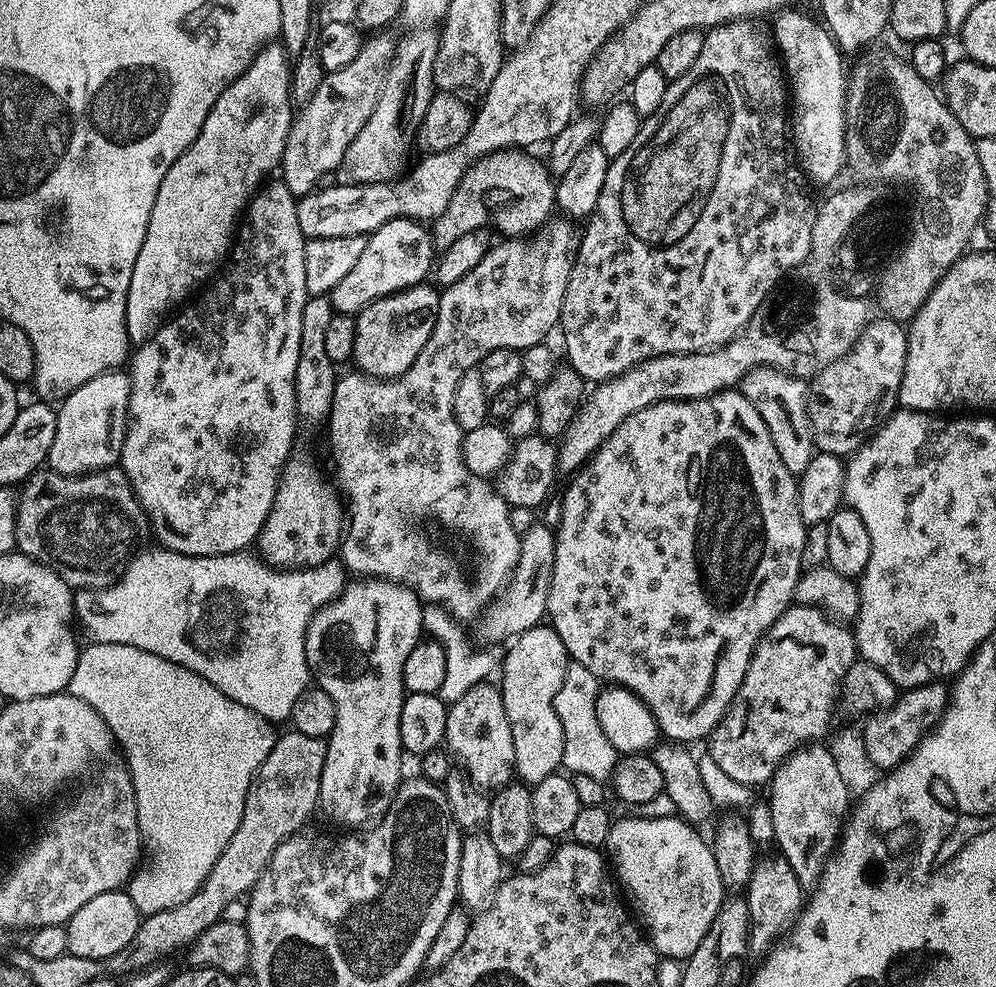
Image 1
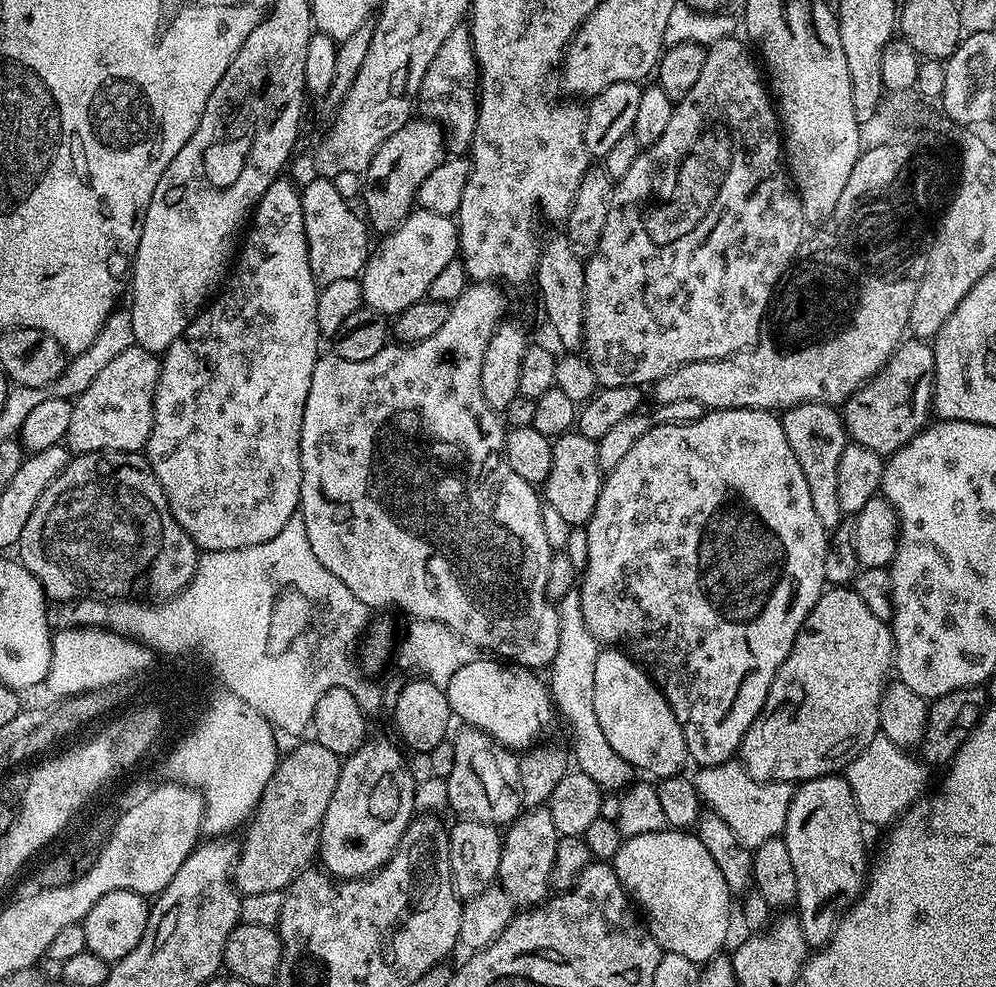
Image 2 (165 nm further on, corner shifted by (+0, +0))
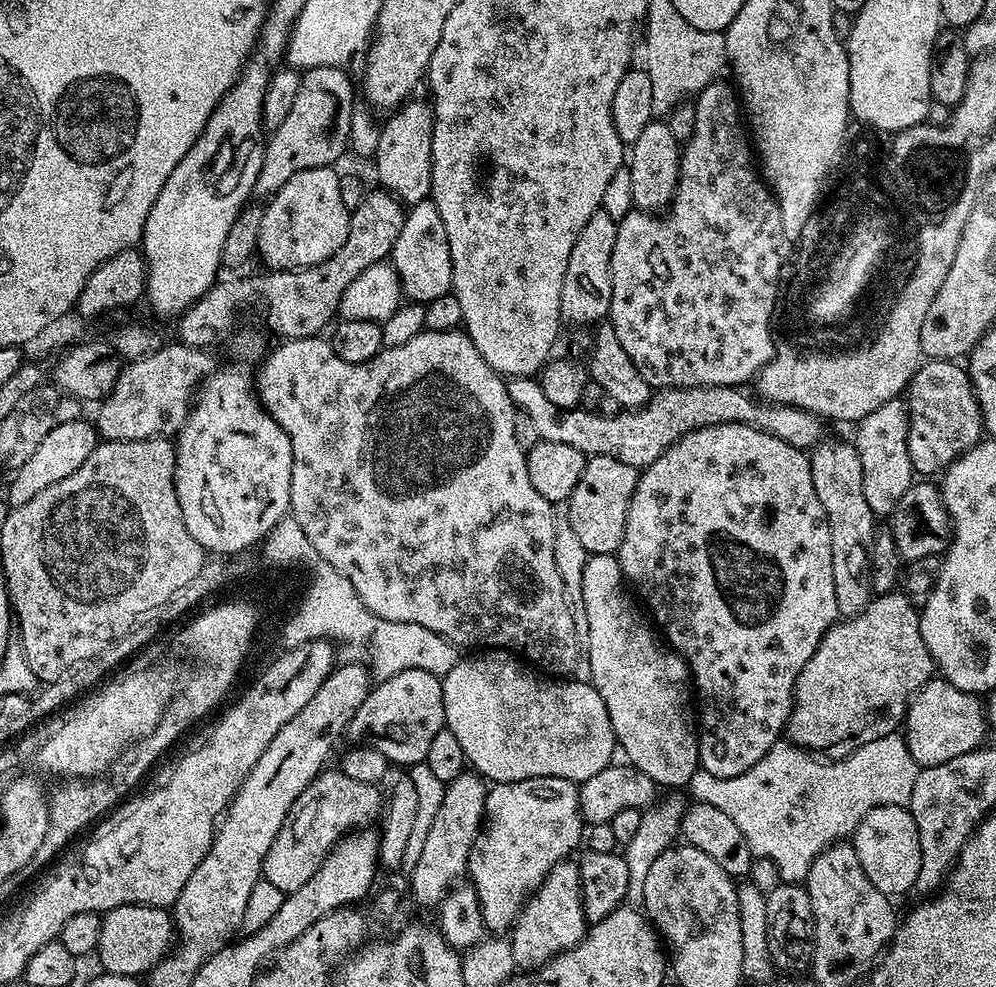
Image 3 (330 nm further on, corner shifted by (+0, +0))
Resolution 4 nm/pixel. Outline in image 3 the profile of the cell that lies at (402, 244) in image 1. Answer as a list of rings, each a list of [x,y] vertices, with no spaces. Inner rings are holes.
[[[424,198],[421,204],[407,209],[404,225],[390,253],[390,265],[409,301],[427,302],[449,295],[452,287],[450,246],[446,226],[442,226],[442,214],[438,214],[438,206],[434,206],[431,198]]]

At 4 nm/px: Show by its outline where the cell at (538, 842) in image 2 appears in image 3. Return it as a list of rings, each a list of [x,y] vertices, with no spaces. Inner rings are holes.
[[[565,858],[549,869],[541,883],[525,899],[520,915],[511,925],[510,939],[517,965],[539,966],[557,953],[572,948],[585,931],[586,921],[580,898],[580,865]]]

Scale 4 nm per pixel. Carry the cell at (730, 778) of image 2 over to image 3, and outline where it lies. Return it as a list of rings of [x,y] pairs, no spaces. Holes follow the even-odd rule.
[[[903,735],[883,736],[869,744],[860,744],[857,749],[857,752],[849,754],[848,760],[840,760],[837,764],[819,764],[808,757],[811,755],[807,751],[798,750],[795,744],[781,738],[772,747],[772,751],[754,762],[750,770],[734,778],[718,778],[698,770],[686,788],[688,792],[692,791],[693,801],[701,800],[710,806],[718,806],[718,810],[726,810],[738,830],[742,830],[742,838],[747,842],[753,857],[772,860],[773,866],[780,871],[781,881],[800,882],[807,877],[808,867],[816,855],[829,844],[855,832],[860,820],[870,809],[884,804],[904,806],[912,799],[915,784],[912,781],[914,758]]]

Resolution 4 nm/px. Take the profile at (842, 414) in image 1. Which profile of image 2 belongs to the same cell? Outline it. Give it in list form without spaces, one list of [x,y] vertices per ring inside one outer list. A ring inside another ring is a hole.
[[[915,338],[905,339],[896,349],[896,354],[888,360],[888,365],[849,400],[844,401],[842,419],[849,437],[867,445],[882,458],[893,456],[898,449],[906,446],[906,442],[910,442],[922,427],[921,421],[916,421],[916,412],[912,409],[916,387],[933,368],[931,343]]]

